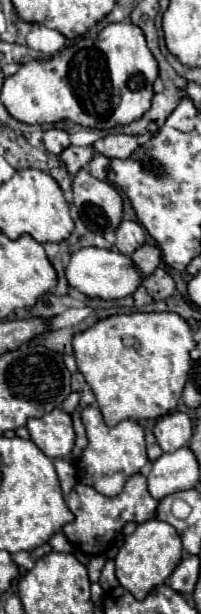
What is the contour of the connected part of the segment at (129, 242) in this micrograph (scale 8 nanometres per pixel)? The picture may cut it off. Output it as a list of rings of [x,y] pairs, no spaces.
[[[124,220],[116,230],[116,248],[122,254],[134,254],[146,242],[146,232],[138,222]]]

